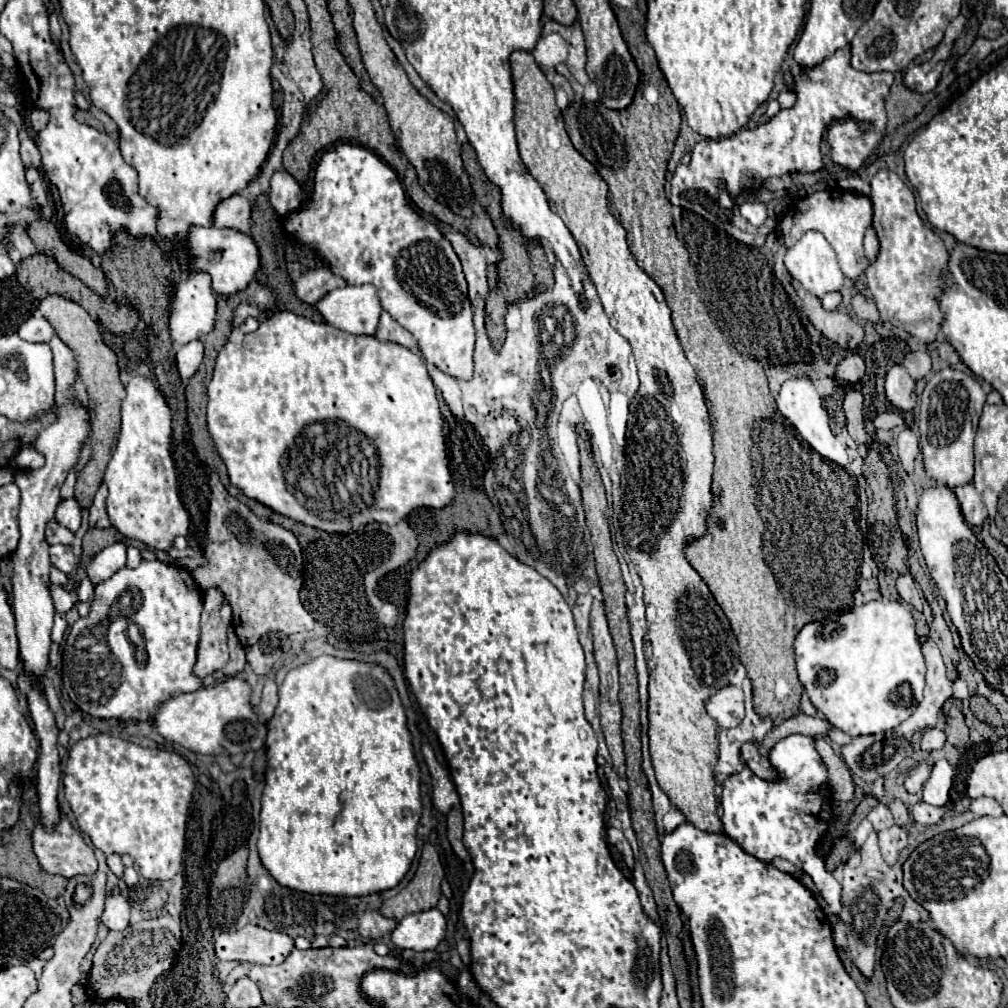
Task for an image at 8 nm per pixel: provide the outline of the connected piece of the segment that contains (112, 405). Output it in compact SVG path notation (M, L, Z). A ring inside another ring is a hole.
M50 295L50 297L40 301L38 309L52 323L58 337L74 351L76 361L78 361L78 371L80 371L80 377L86 385L90 405L92 405L92 413L90 413L90 419L92 419L92 457L86 463L86 467L78 473L76 493L74 493L80 507L88 509L92 505L92 497L94 497L96 489L102 483L104 469L112 457L112 447L114 447L116 437L120 433L120 403L126 397L126 391L124 391L124 385L120 381L120 369L118 369L116 353L108 345L104 345L98 323L92 321L90 315L78 303L72 303L60 295Z

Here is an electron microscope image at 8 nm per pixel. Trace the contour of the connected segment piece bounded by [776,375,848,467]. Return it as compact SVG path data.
M806 375L802 377L792 377L792 379L786 379L778 397L776 397L776 403L778 403L778 409L780 413L796 427L796 431L802 435L802 439L814 449L818 451L822 457L846 467L848 465L848 453L846 453L846 447L832 435L830 431L830 425L828 425L828 413L826 409L822 407L822 399L820 395L816 393L816 387L812 383L812 379L808 379Z

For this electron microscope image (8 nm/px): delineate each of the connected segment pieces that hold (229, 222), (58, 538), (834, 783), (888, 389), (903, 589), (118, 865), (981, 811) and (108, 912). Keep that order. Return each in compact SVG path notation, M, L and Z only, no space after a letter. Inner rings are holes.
M232 195L216 205L212 215L212 223L216 227L230 227L236 231L250 233L250 201L242 195Z
M52 519L52 521L48 523L48 529L46 529L46 531L54 531L54 543L72 545L72 541L74 541L74 533L70 531L70 535L68 535L68 531L66 531L62 525L58 525L56 519Z
M824 739L816 741L816 751L824 759L828 773L830 773L828 775L828 787L830 787L831 798L843 802L850 801L854 787L852 787L852 781L850 781L852 773L846 767L846 763L832 751L832 747Z
M894 365L886 373L884 381L884 397L902 411L912 411L916 405L914 379L908 375L904 365Z
M908 573L908 575L902 575L902 577L898 577L898 581L896 581L896 589L898 589L898 595L902 597L902 601L906 601L906 603L914 605L918 611L922 609L922 605L924 605L924 599L922 599L920 591L916 589L916 585L914 585L914 579L912 579L912 575L910 575L910 573Z
M112 853L112 855L106 855L106 865L108 869L116 875L116 877L122 877L122 871L124 871L124 865L120 861L120 855L118 853Z
M978 797L978 799L972 799L970 801L970 811L976 815L976 817L984 817L984 815L992 815L992 817L1000 817L1004 811L1002 807L990 799L990 797Z
M110 895L100 919L108 929L124 931L130 921L130 903L122 895Z

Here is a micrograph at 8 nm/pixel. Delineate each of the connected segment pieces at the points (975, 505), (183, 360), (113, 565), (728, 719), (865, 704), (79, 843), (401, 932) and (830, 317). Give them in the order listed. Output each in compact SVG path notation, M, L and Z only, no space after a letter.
M968 483L968 485L956 487L954 493L956 493L956 499L960 501L960 509L962 509L962 515L968 521L968 525L980 527L986 521L988 511L986 511L976 487L972 483Z
M192 341L186 345L180 345L176 351L176 367L178 367L178 375L180 379L186 383L198 369L198 365L202 363L204 357L204 345L202 341Z
M114 543L114 545L102 549L92 559L92 563L88 565L86 573L92 579L92 583L96 585L96 583L108 579L110 575L114 575L124 565L126 565L126 545L124 543Z
M728 685L706 699L708 715L718 723L720 729L736 727L744 717L744 693L740 687Z
M876 600L854 607L846 613L834 613L824 621L806 623L794 641L796 671L812 705L826 721L852 737L884 733L912 715L924 691L924 657L914 631L914 617L902 603Z
M64 817L60 819L60 823L58 823L58 827L54 831L46 831L38 823L34 833L32 833L32 845L34 845L34 853L36 853L42 869L52 873L52 875L62 875L62 877L70 879L74 875L92 875L98 869L98 863L96 863L92 847L86 845L84 837Z
M434 907L430 911L408 915L402 921L398 921L396 929L392 931L392 943L398 949L430 951L438 947L444 935L446 935L446 919Z
M792 281L804 313L808 315L810 323L832 343L838 343L844 349L856 349L862 339L864 339L864 329L860 327L860 323L856 323L850 315L842 313L842 311L824 311L822 303L818 297L814 297L812 293L808 293L798 281Z

